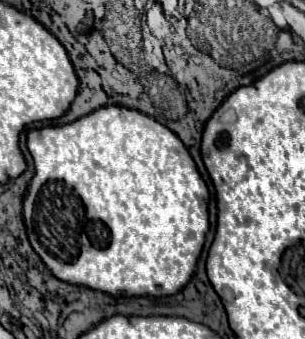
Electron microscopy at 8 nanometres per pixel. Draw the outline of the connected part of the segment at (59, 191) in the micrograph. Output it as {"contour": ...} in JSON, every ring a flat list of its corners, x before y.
{"contour":[[102,106,64,126,30,130,26,146,36,170,24,196,26,234,56,278,110,296,170,296,186,286,210,226,208,188,174,132,138,110]]}

